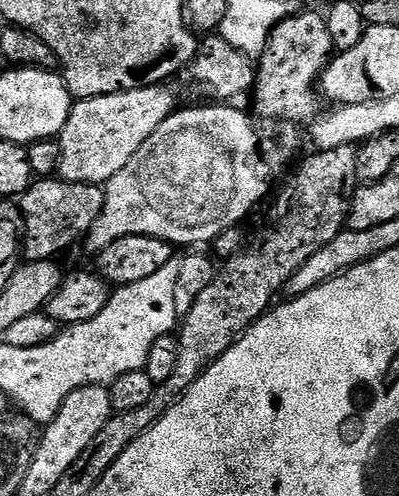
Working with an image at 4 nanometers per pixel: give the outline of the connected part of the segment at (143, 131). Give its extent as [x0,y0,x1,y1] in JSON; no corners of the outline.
[58,85,178,184]

